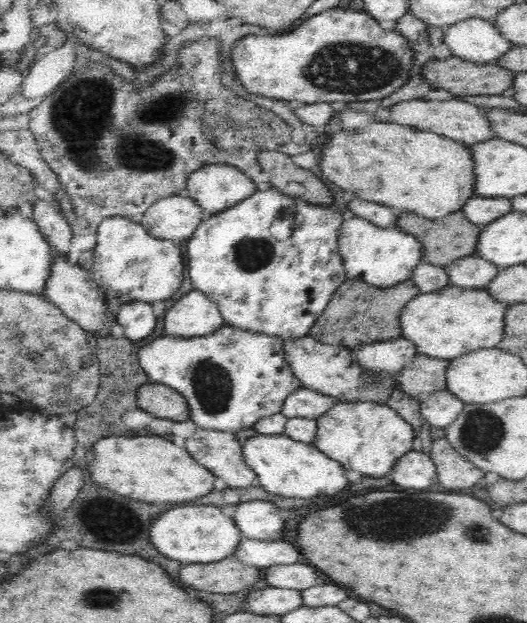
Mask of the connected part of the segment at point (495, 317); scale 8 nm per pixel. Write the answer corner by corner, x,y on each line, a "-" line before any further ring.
447,285
409,300
400,315
400,337
413,342
417,346
417,354
451,361
470,352
498,347
504,339
508,309
508,303
497,301
484,289

